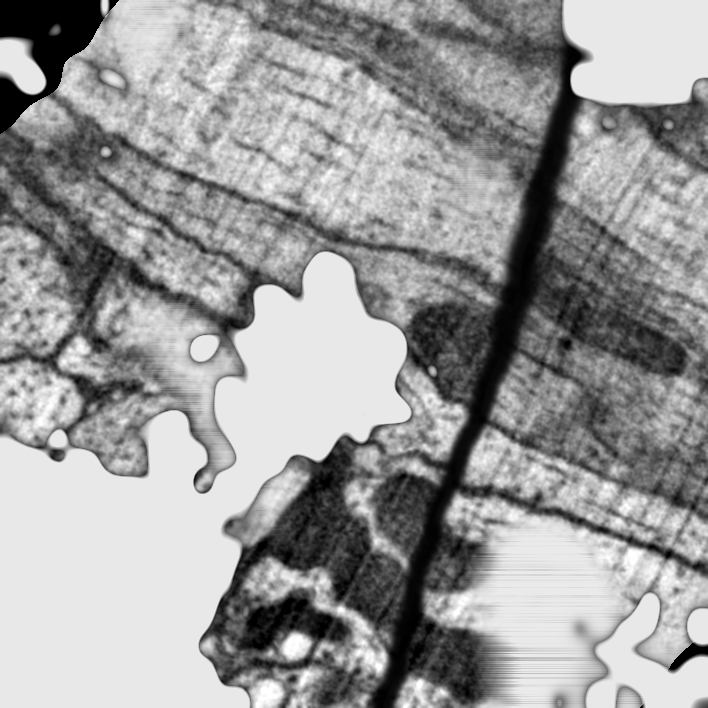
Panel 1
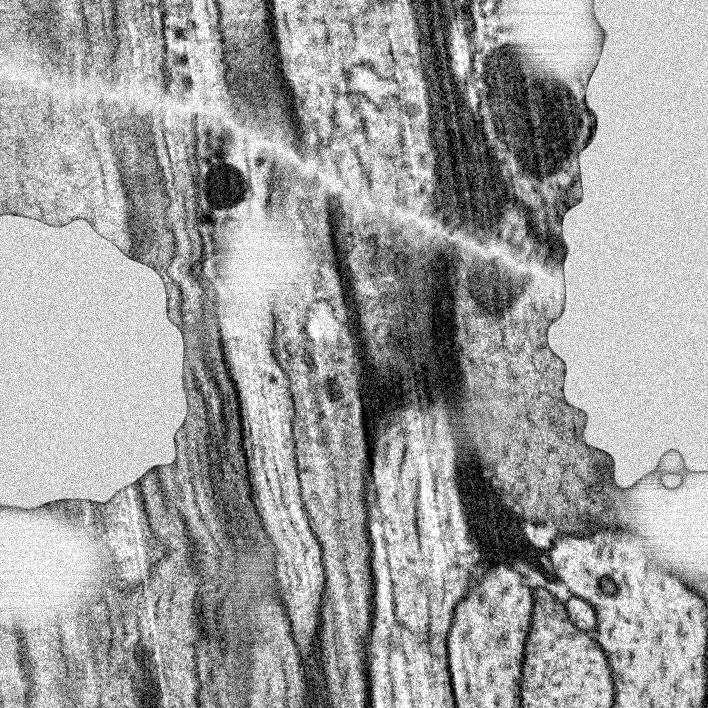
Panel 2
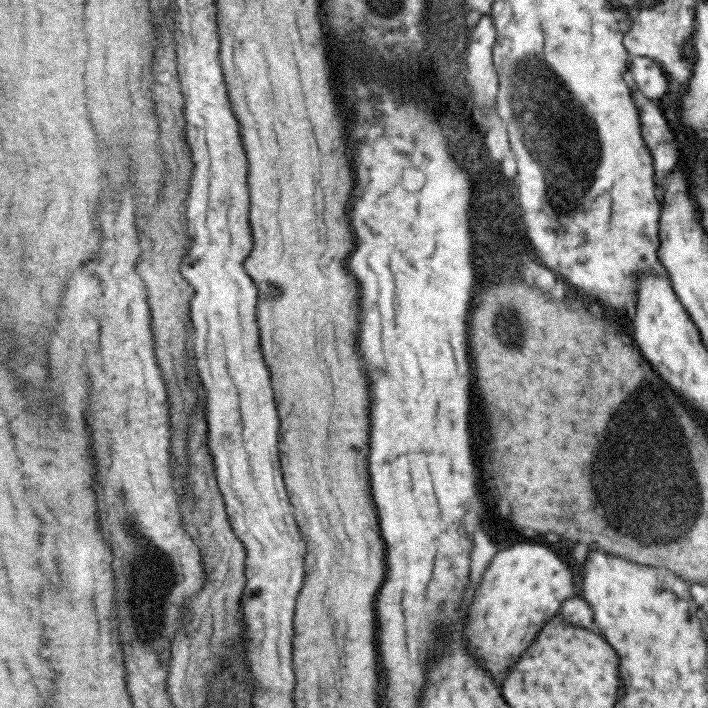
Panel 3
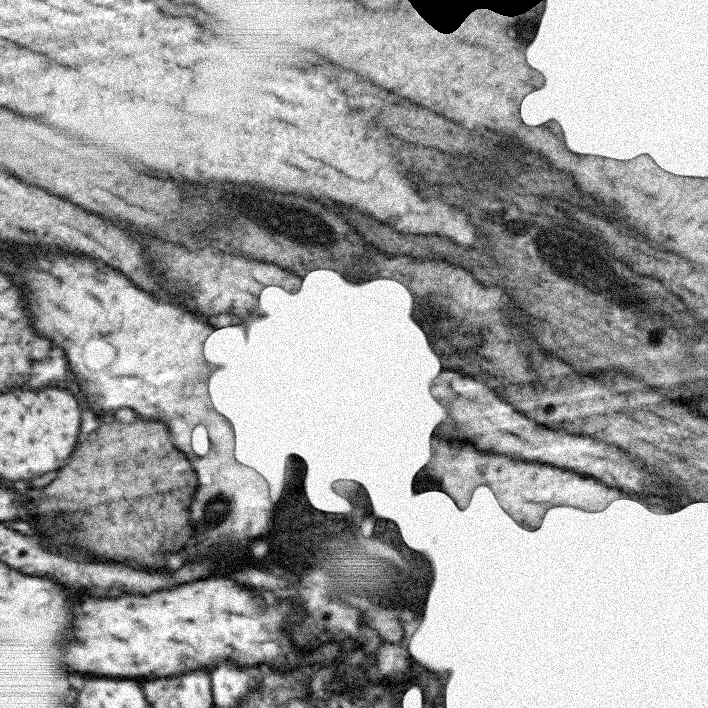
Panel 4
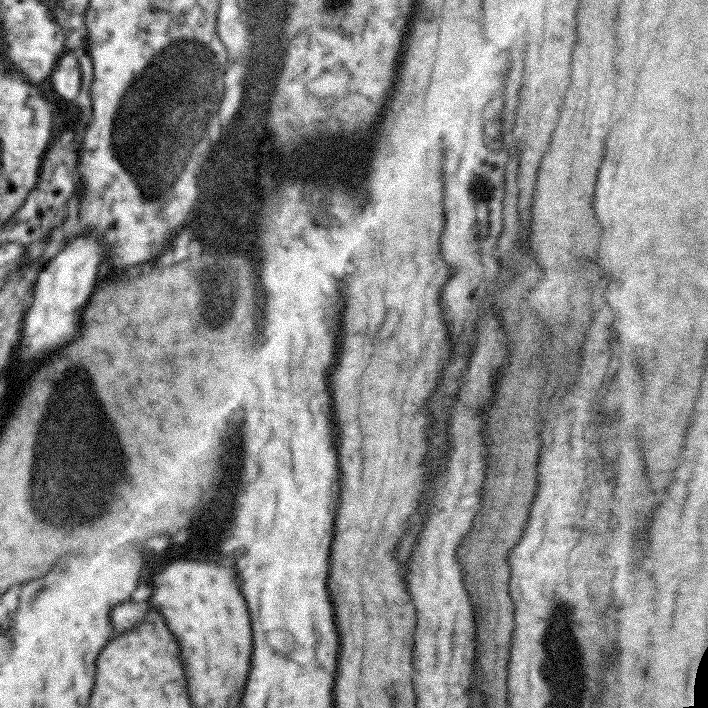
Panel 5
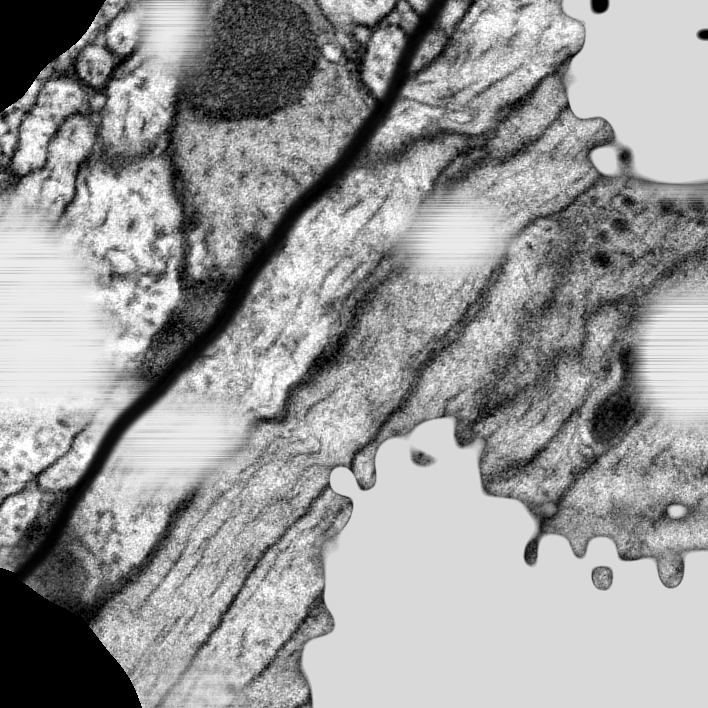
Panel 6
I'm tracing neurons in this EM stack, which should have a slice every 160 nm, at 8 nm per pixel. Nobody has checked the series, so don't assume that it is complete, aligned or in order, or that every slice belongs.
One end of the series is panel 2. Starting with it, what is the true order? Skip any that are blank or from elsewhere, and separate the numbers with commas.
2, 5, 3, 6, 4, 1

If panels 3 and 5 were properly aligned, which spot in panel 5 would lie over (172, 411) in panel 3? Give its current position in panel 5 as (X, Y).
(530, 417)

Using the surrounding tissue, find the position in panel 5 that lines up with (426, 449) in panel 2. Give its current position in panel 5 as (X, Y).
(286, 452)

